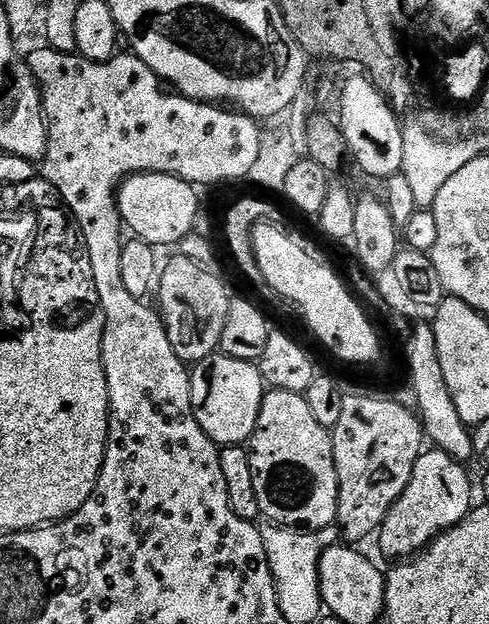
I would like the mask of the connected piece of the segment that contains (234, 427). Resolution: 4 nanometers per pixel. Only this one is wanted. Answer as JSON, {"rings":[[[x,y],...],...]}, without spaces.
{"rings":[[[216,354],[190,369],[193,414],[207,437],[220,446],[243,446],[255,432],[265,395],[258,363]]]}

